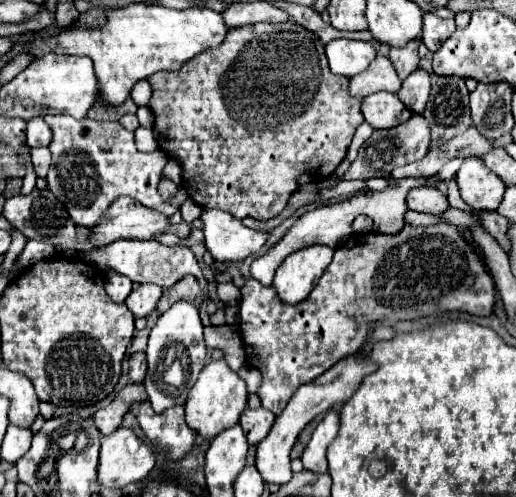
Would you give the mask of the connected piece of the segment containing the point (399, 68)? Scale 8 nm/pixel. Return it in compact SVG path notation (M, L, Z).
M416 39L416 41L410 41L402 49L396 49L396 47L390 49L390 61L392 61L392 65L394 65L400 79L406 79L418 67L418 61L420 61L418 47L420 47L420 43L422 41Z

